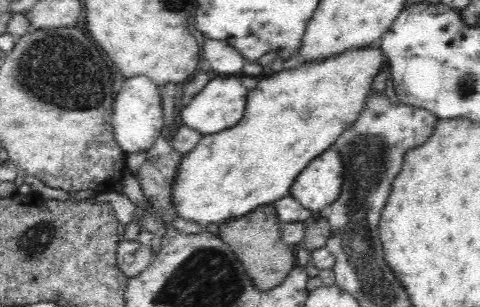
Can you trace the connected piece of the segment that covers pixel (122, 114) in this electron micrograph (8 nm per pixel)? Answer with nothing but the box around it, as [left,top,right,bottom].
[112,76,166,157]

